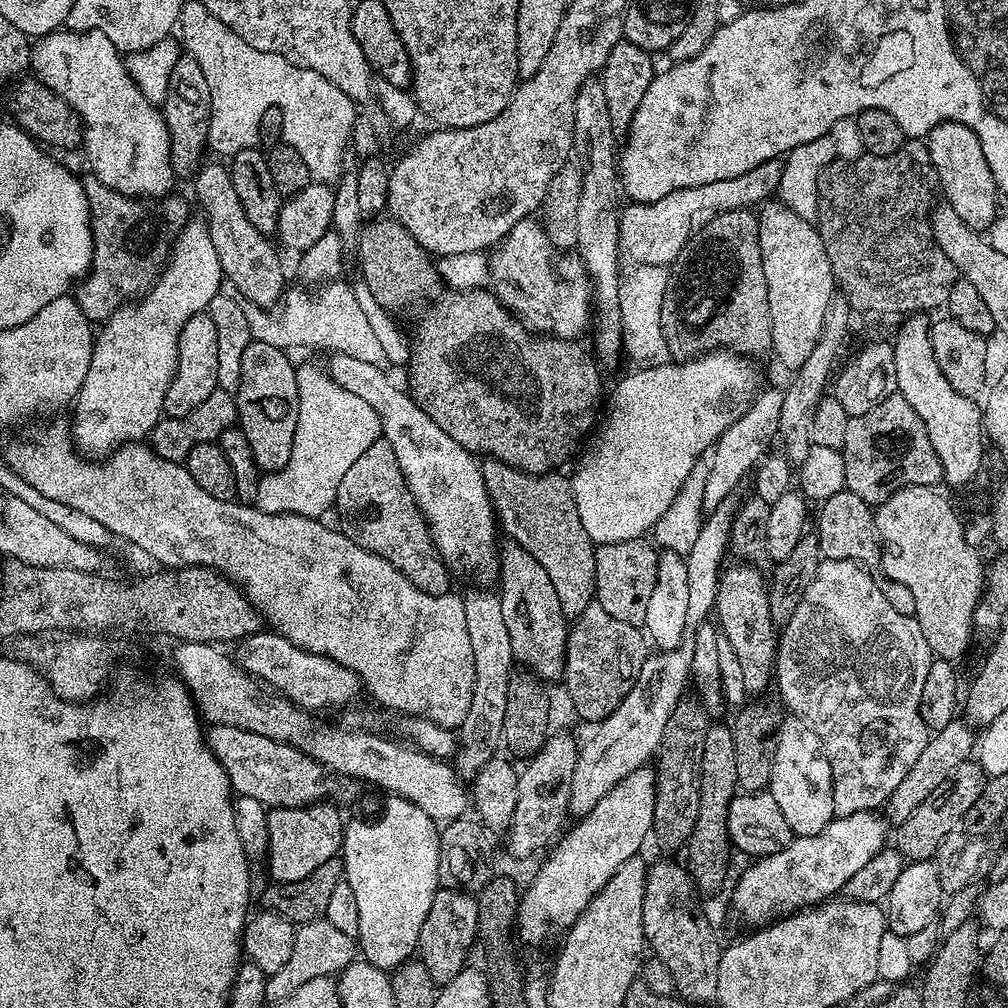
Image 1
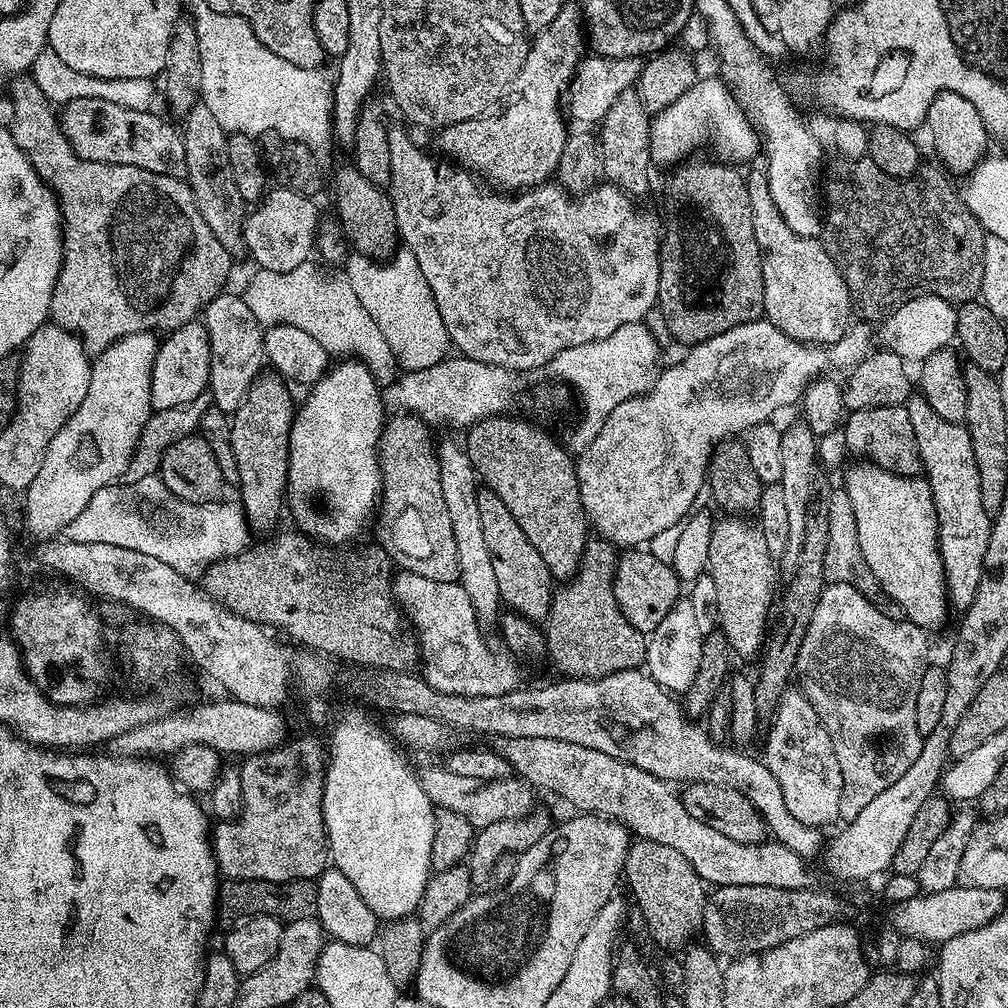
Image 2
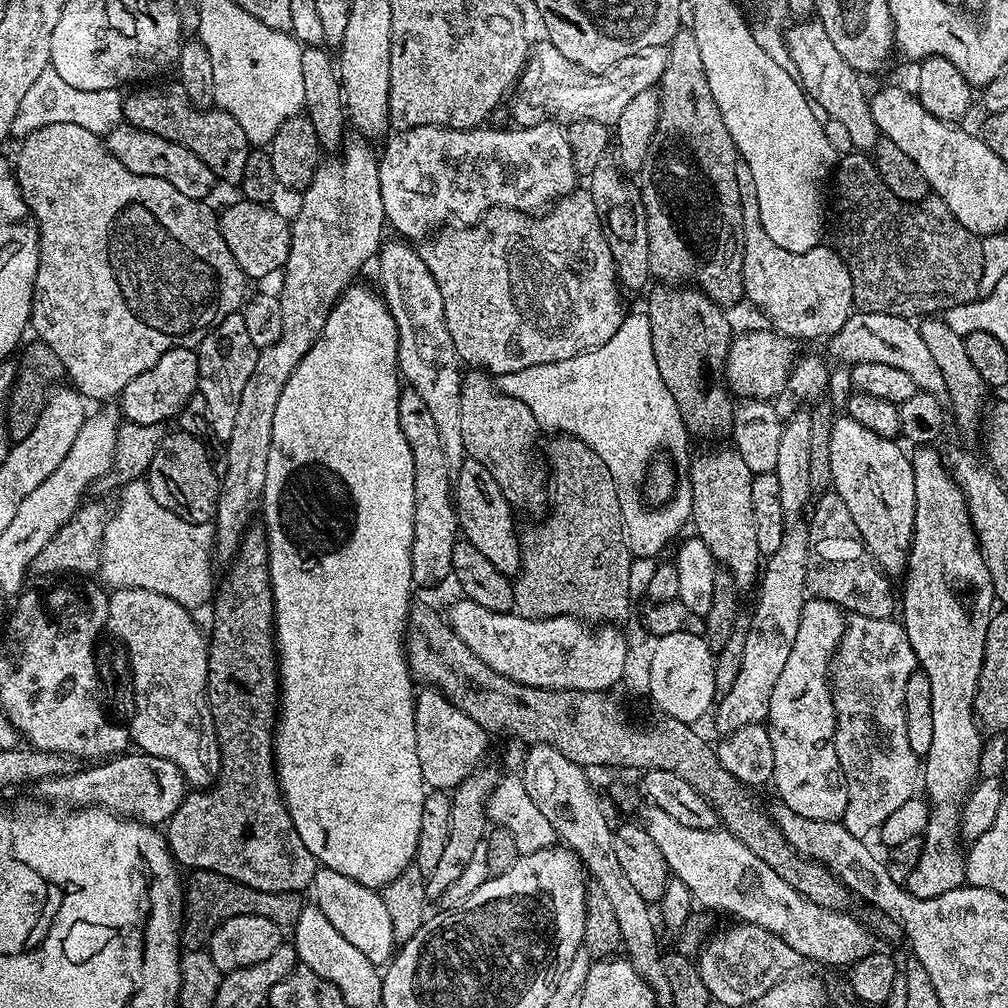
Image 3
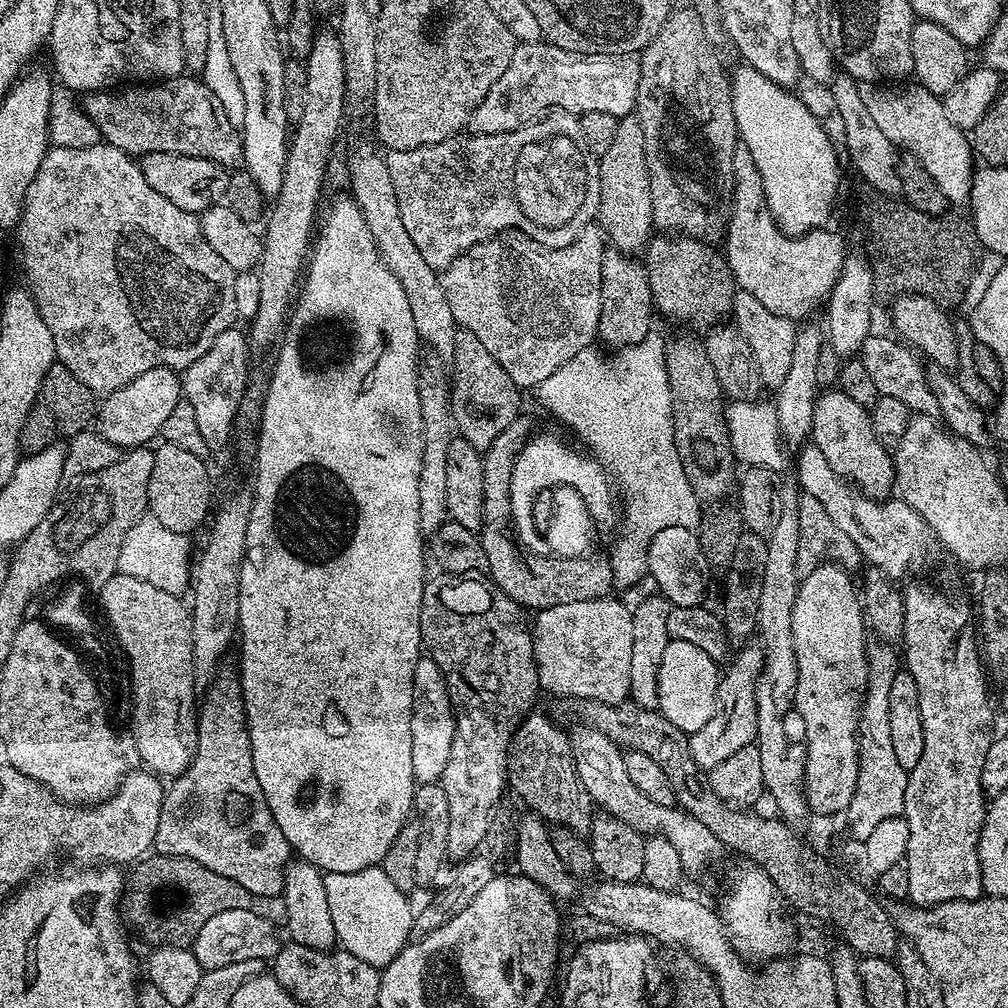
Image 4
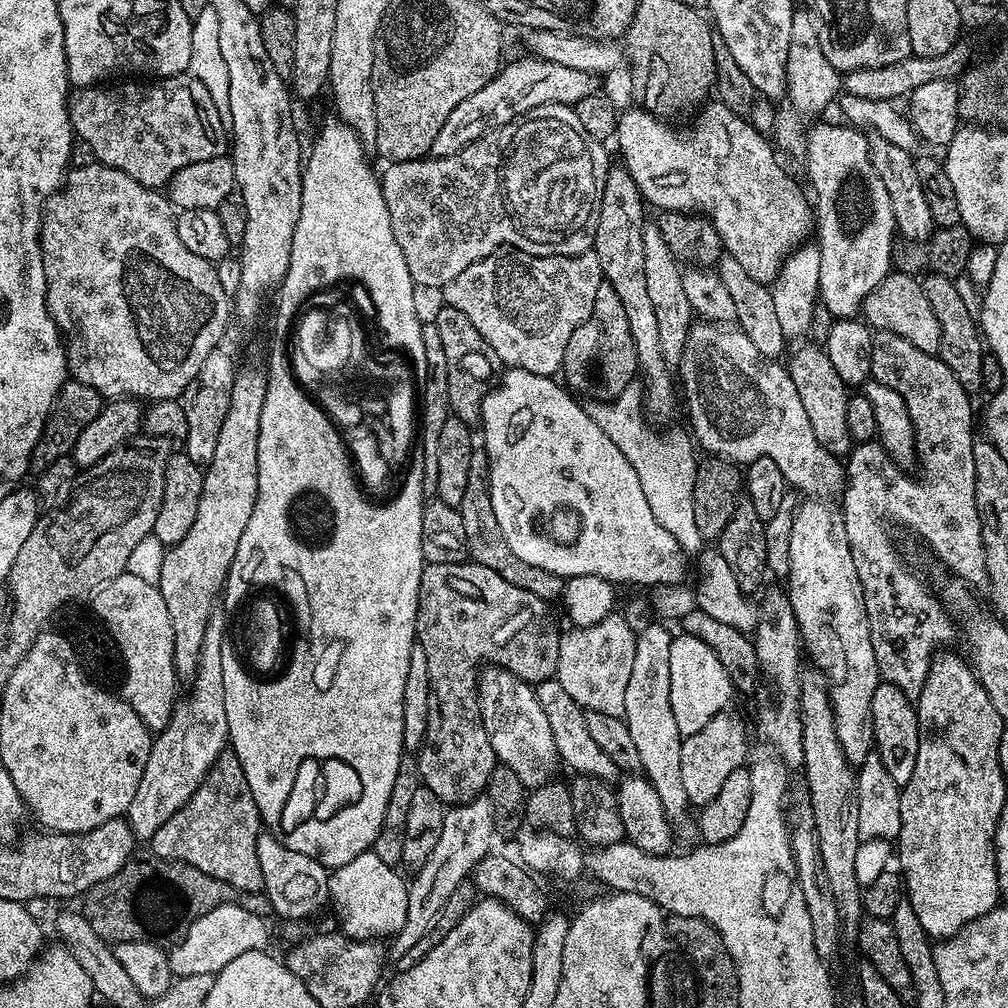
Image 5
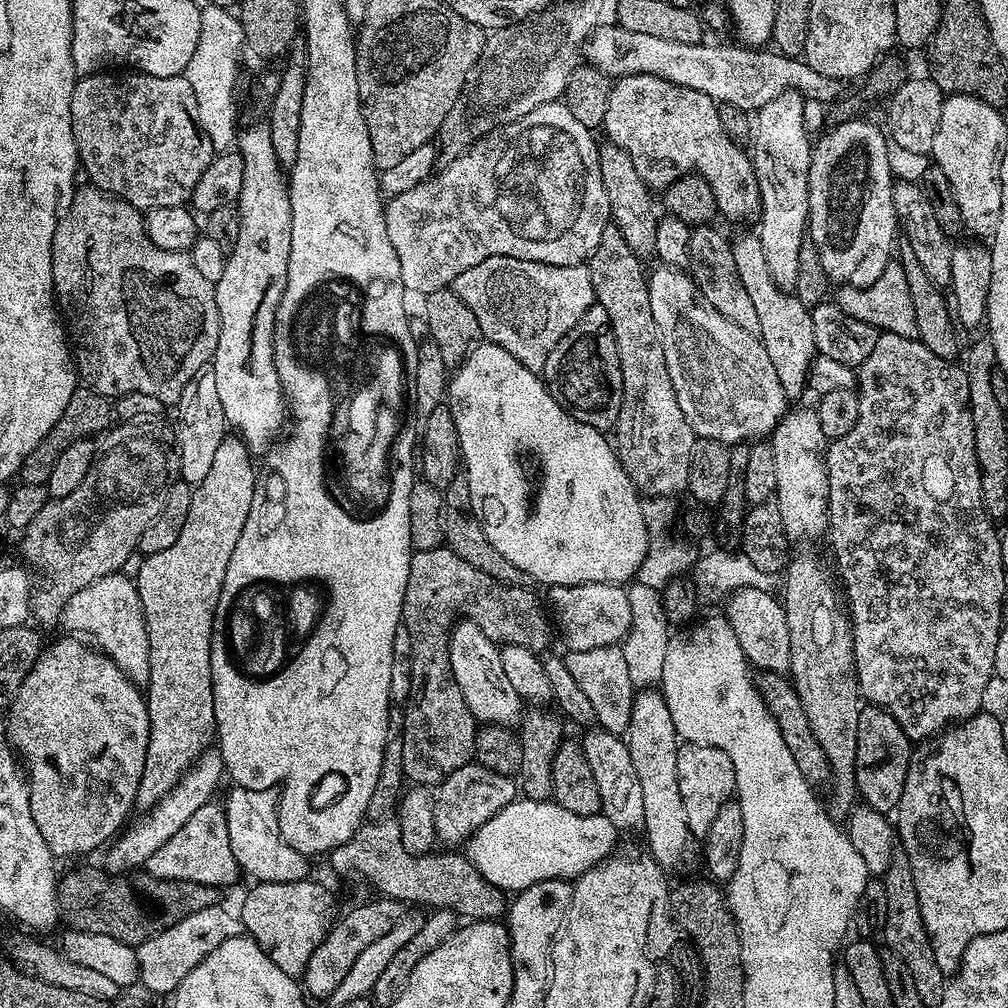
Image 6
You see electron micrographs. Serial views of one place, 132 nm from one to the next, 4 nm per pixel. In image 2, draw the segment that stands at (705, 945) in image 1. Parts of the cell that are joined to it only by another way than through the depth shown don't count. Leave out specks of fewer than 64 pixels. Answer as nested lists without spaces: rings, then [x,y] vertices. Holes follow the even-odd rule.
[[[633,839],[628,846],[622,876],[626,884],[628,880],[628,888],[632,891],[633,898],[636,899],[636,908],[644,918],[645,926],[662,947],[678,947],[677,949],[679,949],[681,946],[687,945],[701,931],[706,885],[694,870],[694,866],[690,866],[690,862],[686,862],[686,858],[682,858],[682,854],[678,854],[678,850],[673,850],[670,846],[662,846],[662,842]]]

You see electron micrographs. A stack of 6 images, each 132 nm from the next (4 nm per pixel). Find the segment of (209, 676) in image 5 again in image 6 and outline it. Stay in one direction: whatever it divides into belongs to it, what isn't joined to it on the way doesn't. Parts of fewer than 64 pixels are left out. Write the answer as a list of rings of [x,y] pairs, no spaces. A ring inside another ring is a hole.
[[[209,747],[208,751],[203,752],[197,758],[195,764],[184,773],[183,778],[153,808],[147,809],[141,815],[144,816],[141,820],[134,821],[135,819],[133,819],[127,825],[126,831],[123,834],[117,835],[111,841],[110,847],[103,853],[103,855],[105,854],[104,864],[102,863],[103,871],[109,874],[127,874],[143,869],[147,860],[169,838],[174,838],[174,834],[178,834],[178,830],[182,830],[183,824],[199,808],[213,803],[215,796],[212,795],[215,794],[216,787],[220,784],[220,779],[225,779],[225,776],[224,759],[222,758],[219,747]]]

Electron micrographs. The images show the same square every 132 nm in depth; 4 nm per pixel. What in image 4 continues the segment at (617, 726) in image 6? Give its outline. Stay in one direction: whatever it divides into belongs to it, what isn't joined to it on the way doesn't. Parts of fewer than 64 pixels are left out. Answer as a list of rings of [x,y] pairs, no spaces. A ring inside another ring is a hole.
[[[605,598],[602,600],[587,600],[586,602],[566,602],[562,606],[550,606],[539,609],[535,613],[536,628],[534,624],[534,647],[536,649],[536,669],[540,679],[540,687],[545,693],[553,692],[556,696],[570,696],[574,702],[593,700],[603,704],[621,704],[629,699],[630,688],[630,654],[633,652],[633,621],[632,614],[623,606],[620,598]]]

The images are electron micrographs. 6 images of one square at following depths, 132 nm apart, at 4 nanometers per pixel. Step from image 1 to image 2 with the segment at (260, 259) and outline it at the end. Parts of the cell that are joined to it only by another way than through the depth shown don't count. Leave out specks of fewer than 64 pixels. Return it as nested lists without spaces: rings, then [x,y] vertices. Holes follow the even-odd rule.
[[[198,102],[188,112],[183,113],[182,135],[186,150],[186,182],[194,194],[194,202],[198,206],[198,214],[210,226],[214,238],[226,246],[226,250],[234,258],[244,252],[244,218],[246,201],[238,194],[238,186],[234,186],[234,174],[230,170],[228,157],[228,137],[222,126],[210,114],[210,109]]]

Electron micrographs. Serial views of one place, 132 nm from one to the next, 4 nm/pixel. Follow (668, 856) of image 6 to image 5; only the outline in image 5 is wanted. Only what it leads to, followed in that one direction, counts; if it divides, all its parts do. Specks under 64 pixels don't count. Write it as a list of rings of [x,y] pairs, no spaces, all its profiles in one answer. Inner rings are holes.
[[[653,622],[637,633],[633,669],[630,670],[629,684],[626,685],[626,710],[623,718],[637,745],[641,771],[658,792],[672,824],[675,841],[679,845],[691,845],[699,837],[699,825],[686,818],[686,810],[690,805],[682,781],[682,733],[678,730],[670,705],[670,646],[674,636],[660,625]]]

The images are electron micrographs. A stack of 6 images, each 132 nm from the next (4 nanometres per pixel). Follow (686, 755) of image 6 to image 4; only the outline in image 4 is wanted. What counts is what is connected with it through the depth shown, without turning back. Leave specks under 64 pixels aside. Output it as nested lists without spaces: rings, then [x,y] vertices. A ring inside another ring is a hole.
[[[752,642],[741,647],[740,652],[731,657],[728,669],[723,669],[720,685],[716,691],[716,713],[702,726],[702,730],[691,733],[690,754],[694,754],[694,762],[702,770],[710,770],[718,766],[718,762],[726,762],[730,754],[742,750],[742,746],[753,743],[758,730],[758,702],[756,687],[764,665],[764,649],[759,643]]]

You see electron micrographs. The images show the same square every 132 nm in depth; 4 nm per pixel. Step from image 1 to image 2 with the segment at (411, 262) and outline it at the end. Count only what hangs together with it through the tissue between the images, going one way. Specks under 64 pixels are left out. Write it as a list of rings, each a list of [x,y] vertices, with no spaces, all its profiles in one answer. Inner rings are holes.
[[[348,162],[330,176],[332,196],[336,199],[336,216],[344,227],[342,236],[355,251],[373,258],[388,258],[398,247],[398,233],[391,195],[383,187],[366,182],[355,163]]]

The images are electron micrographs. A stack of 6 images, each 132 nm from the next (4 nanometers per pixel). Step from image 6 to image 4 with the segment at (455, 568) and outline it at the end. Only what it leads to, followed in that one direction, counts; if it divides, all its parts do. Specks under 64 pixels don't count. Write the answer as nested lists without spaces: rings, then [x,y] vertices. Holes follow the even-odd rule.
[[[451,574],[437,575],[437,580],[429,579],[424,585],[422,594],[422,610],[420,611],[420,638],[427,655],[431,656],[444,675],[444,681],[448,687],[448,697],[454,709],[456,725],[454,726],[454,740],[450,742],[450,756],[446,758],[446,766],[442,770],[438,783],[442,790],[446,790],[446,802],[450,802],[450,838],[448,839],[448,855],[453,861],[459,862],[473,855],[481,847],[486,838],[486,826],[490,822],[490,814],[501,803],[500,795],[506,792],[508,782],[508,745],[512,739],[513,732],[516,731],[517,724],[521,719],[533,711],[536,699],[542,696],[538,670],[536,669],[536,649],[534,647],[534,636],[524,625],[525,609],[519,604],[515,604],[502,589],[493,584],[491,579],[476,580],[475,575],[454,576]]]

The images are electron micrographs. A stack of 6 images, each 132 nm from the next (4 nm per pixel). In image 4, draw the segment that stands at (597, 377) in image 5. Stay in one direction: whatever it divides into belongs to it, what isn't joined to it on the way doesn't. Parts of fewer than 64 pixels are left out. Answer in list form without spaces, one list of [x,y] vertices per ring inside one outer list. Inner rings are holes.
[[[608,246],[602,258],[602,314],[598,318],[598,336],[609,344],[609,349],[629,348],[642,342],[653,327],[654,305],[648,281],[648,270],[639,259],[629,253]]]

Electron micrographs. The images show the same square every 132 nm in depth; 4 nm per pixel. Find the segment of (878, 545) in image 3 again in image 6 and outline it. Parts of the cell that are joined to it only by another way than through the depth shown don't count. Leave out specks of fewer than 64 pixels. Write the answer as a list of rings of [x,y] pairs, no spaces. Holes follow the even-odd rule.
[[[755,231],[744,232],[737,240],[731,241],[732,253],[734,254],[734,266],[738,266],[738,278],[742,278],[742,286],[746,286],[746,294],[754,305],[758,314],[758,326],[760,327],[760,345],[770,354],[770,363],[774,365],[774,371],[778,373],[778,382],[782,382],[782,390],[788,397],[796,398],[808,388],[808,374],[812,371],[812,361],[818,353],[814,342],[814,322],[811,311],[798,302],[798,298],[791,291],[785,290],[774,282],[769,267],[766,266],[766,257],[762,255],[762,242]]]

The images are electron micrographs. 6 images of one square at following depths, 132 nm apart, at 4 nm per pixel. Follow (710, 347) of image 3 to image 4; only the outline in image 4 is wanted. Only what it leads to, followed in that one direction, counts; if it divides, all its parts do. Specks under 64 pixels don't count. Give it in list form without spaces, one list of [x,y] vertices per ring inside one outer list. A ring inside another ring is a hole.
[[[656,234],[649,239],[642,252],[642,263],[648,270],[648,281],[652,291],[652,302],[657,313],[680,324],[693,324],[707,330],[721,323],[732,311],[732,299],[738,291],[736,279],[728,265],[725,253],[719,247],[679,234]]]

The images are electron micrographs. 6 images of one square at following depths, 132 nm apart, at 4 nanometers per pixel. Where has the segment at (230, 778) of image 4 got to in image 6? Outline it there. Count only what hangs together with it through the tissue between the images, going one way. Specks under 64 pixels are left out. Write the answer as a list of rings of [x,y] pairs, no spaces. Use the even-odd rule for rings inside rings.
[[[213,802],[199,808],[183,824],[182,830],[178,830],[178,834],[174,834],[174,838],[169,838],[147,860],[143,871],[159,880],[198,882],[221,890],[227,889],[227,884],[234,883],[236,879],[241,879],[242,870],[238,866],[238,858],[234,858],[234,850],[230,846],[230,830],[226,830],[223,803]]]

